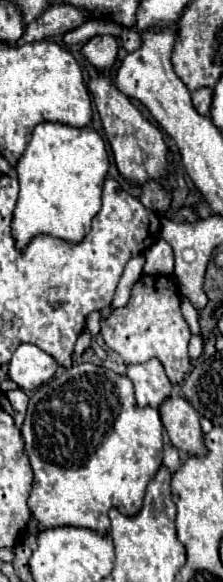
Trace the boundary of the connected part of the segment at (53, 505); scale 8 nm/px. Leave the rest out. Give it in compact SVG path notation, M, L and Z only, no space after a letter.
M90 362L60 370L50 382L34 392L22 426L22 438L24 434L26 452L34 470L30 510L38 520L40 530L54 526L82 526L106 534L110 506L116 506L128 516L136 514L142 508L146 484L162 464L162 422L158 410L152 406L140 408L136 404L128 376L120 376Z

